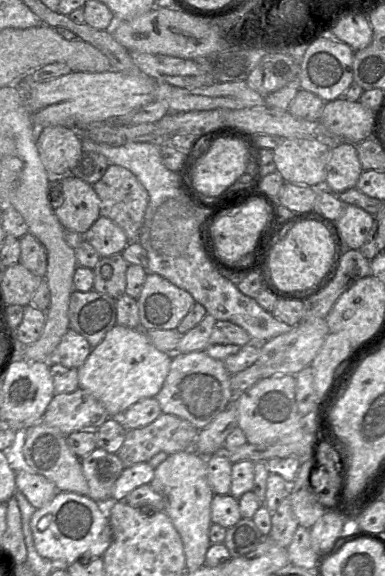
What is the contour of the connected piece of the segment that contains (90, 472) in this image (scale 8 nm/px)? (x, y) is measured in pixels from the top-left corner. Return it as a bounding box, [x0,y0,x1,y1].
[81,447,124,503]

